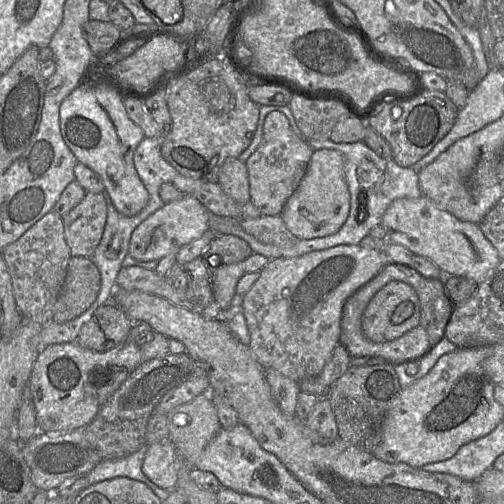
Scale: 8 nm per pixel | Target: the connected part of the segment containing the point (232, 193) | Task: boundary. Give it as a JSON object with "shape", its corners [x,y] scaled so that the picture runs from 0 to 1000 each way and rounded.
{"shape":[[[472,313],[446,317],[431,365],[468,401],[482,407],[496,399],[492,337],[488,325]]]}

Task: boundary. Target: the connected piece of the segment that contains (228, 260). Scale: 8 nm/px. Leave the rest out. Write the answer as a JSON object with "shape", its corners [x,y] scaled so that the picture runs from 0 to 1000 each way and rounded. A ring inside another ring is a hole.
{"shape":[[[429,466],[399,506],[415,546],[444,526],[482,520],[500,504],[494,486],[464,466]]]}

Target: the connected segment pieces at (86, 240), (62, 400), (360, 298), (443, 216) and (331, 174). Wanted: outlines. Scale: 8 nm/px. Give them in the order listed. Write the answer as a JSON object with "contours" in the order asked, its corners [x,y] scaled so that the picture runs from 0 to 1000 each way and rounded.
{"contours":[[[[171,381],[165,397],[123,431],[139,504],[181,510],[198,482],[212,435],[202,383]]],[[[266,639],[250,673],[228,690],[192,698],[159,687],[153,679],[103,683],[85,692],[65,724],[56,756],[62,776],[75,855],[137,857],[171,847],[192,823],[200,806],[280,722],[335,700],[335,671],[308,657],[290,639]]],[[[770,520],[742,552],[704,577],[687,599],[692,595],[692,601],[704,607],[708,621],[718,601],[724,603],[728,595],[732,601],[740,587],[774,558],[798,558],[823,573],[833,595],[833,645],[845,655],[855,688],[863,687],[883,667],[885,647],[905,607],[885,577],[881,552],[845,552],[810,526]]],[[[841,387],[784,395],[766,415],[756,446],[772,480],[855,514],[883,548],[921,548],[956,562],[994,518],[988,498],[948,444],[909,435]]],[[[663,296],[621,300],[607,343],[569,397],[558,431],[573,458],[595,474],[621,474],[667,462],[694,417],[694,383],[683,343],[683,308]]]]}

